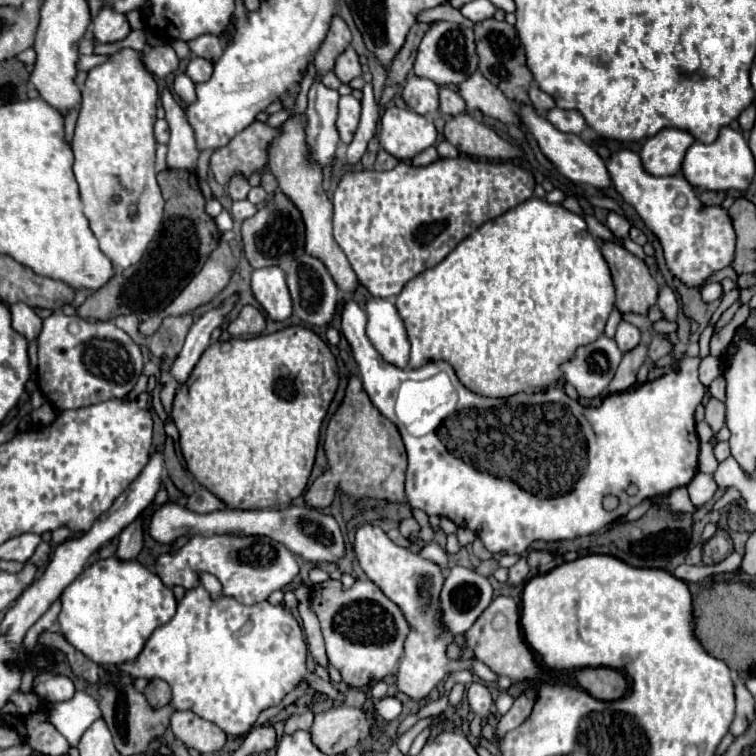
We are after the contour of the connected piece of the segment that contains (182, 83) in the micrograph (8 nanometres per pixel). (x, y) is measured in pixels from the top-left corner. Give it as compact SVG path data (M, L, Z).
M179 73L173 81L173 91L179 95L179 99L183 103L191 103L191 99L195 99L195 83L185 75L185 73Z

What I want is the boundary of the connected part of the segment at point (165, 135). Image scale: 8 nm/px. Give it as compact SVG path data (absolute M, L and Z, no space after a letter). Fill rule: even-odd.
M157 119L155 123L155 139L157 143L167 143L169 141L169 125L165 119Z

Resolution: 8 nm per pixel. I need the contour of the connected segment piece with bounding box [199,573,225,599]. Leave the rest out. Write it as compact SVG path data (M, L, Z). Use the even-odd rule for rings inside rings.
M199 573L199 581L201 581L201 585L209 591L209 595L211 595L213 599L221 599L221 597L225 597L219 579L215 579L213 575L209 575L209 573Z

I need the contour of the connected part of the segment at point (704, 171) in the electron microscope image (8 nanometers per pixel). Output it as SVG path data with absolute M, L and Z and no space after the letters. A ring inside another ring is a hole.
M723 127L719 131L719 137L713 143L693 143L687 149L685 161L683 161L683 175L685 179L699 189L709 191L747 191L755 177L755 161L747 147L747 141L739 131L733 131L731 127Z

